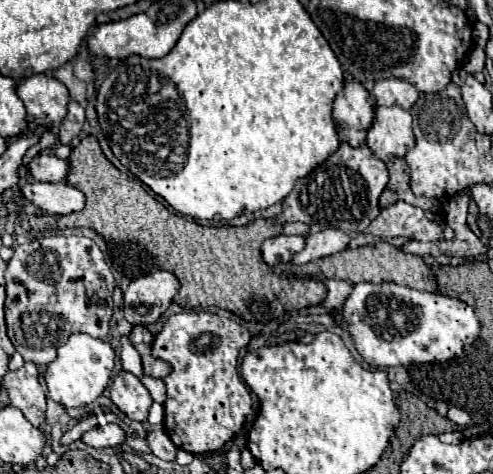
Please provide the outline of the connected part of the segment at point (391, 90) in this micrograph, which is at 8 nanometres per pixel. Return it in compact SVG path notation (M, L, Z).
M379 80L375 82L371 94L375 96L377 106L399 106L403 110L409 110L419 98L417 88L401 80Z

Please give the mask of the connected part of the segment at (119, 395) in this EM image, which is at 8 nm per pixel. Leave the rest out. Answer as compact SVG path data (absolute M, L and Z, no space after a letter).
M125 370L113 378L109 398L123 414L139 422L147 420L149 408L153 404L153 398L147 392L147 388L141 384L141 380L135 374L125 372Z

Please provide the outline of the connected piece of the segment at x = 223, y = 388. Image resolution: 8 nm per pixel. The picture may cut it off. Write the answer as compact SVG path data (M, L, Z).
M181 312L169 316L163 324L163 330L155 336L153 356L163 358L173 366L173 372L165 378L167 384L167 402L165 402L165 432L177 448L183 448L193 454L215 452L223 448L223 442L231 440L245 422L245 416L251 412L251 392L239 376L237 356L239 350L249 344L249 330L229 318L221 318L211 312Z

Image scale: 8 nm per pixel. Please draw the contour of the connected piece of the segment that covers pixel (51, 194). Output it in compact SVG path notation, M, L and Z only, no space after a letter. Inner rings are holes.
M27 182L23 196L49 214L71 214L85 206L85 194L63 182Z

